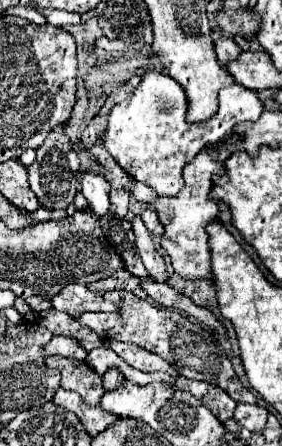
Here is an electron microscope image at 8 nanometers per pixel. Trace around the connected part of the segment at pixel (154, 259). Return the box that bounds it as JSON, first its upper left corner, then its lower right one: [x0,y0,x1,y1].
[132,216,168,282]

